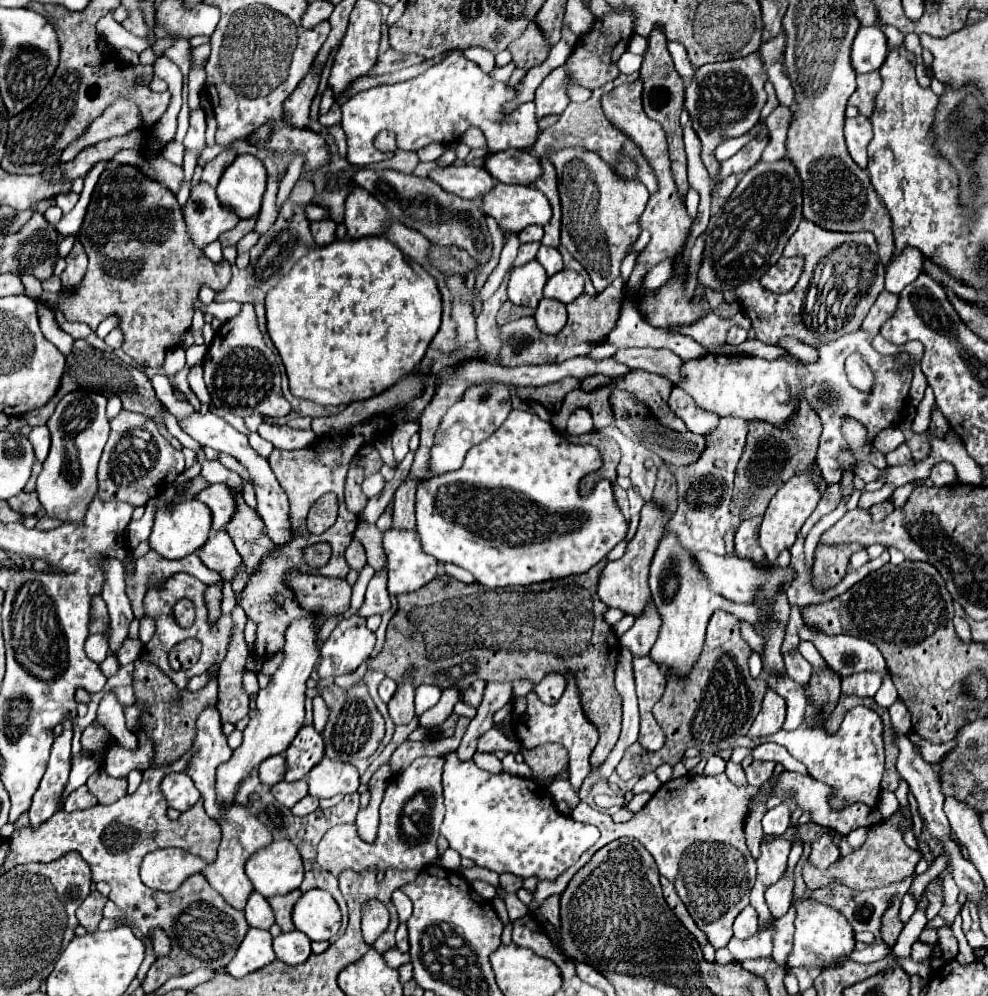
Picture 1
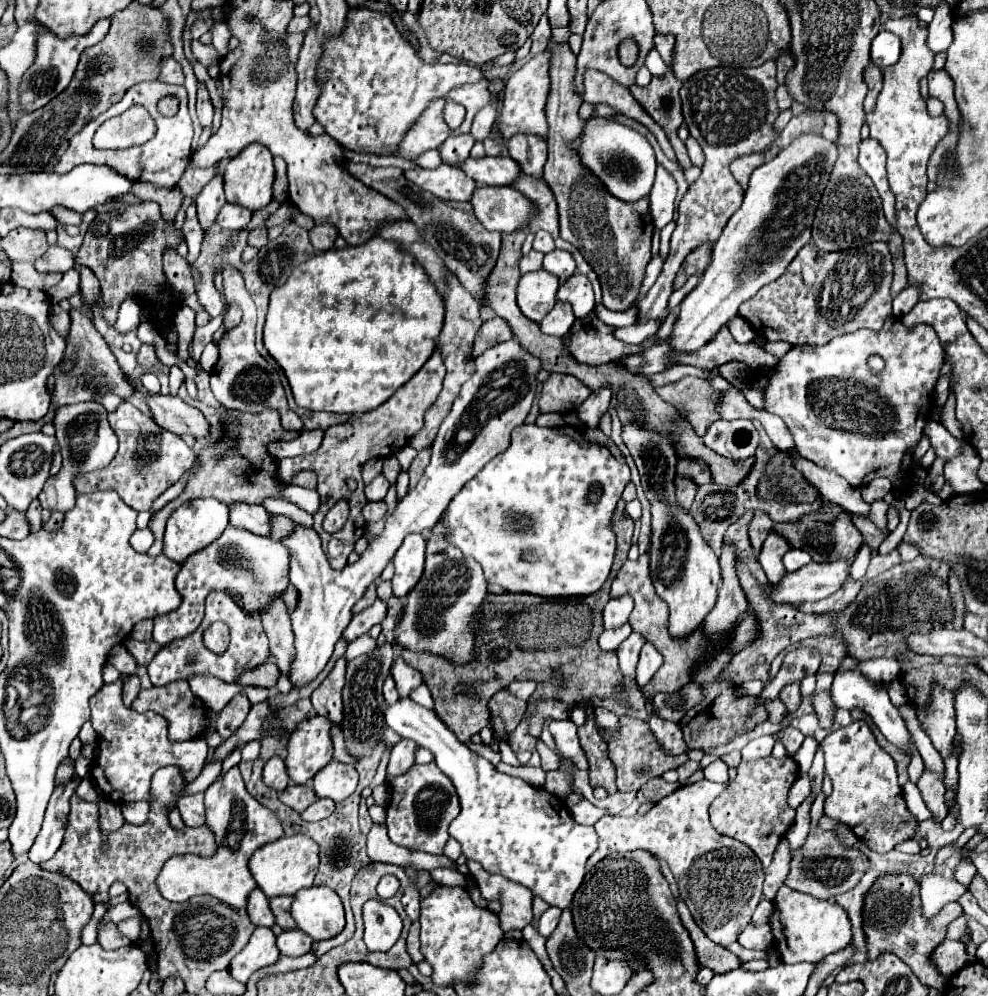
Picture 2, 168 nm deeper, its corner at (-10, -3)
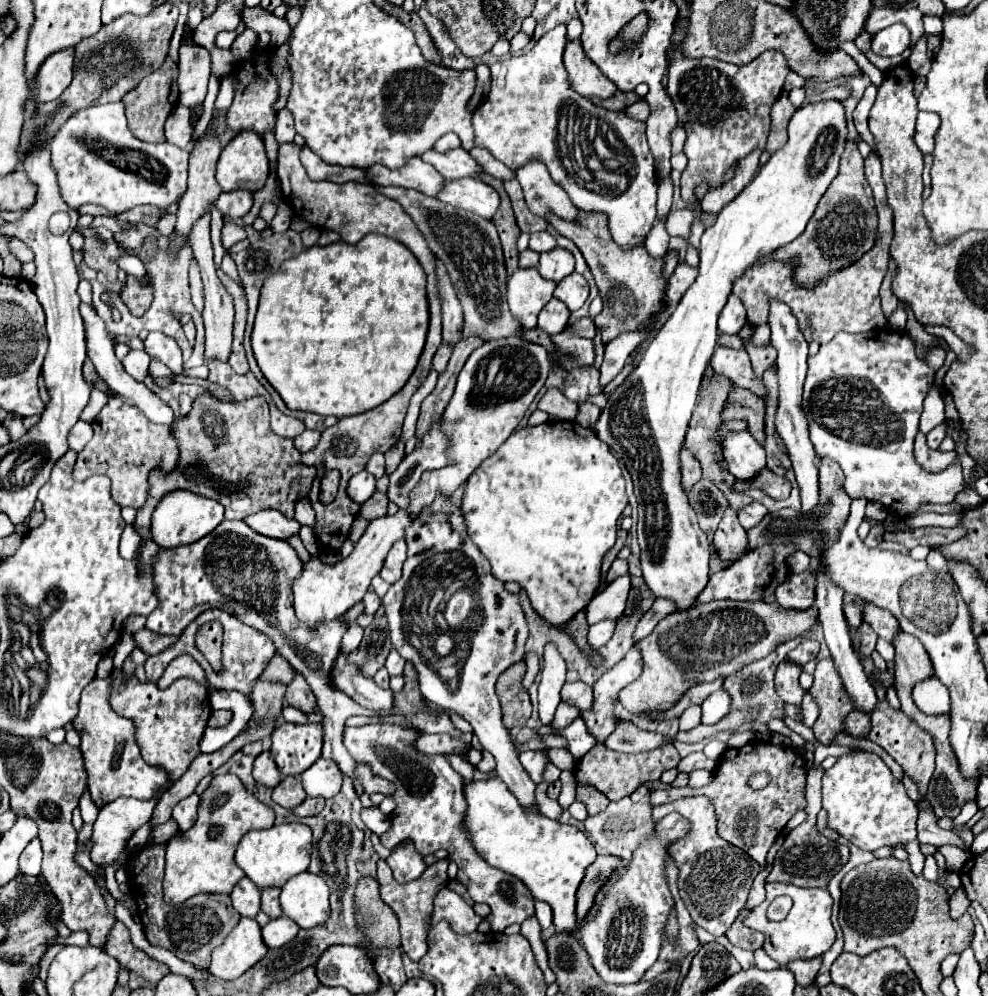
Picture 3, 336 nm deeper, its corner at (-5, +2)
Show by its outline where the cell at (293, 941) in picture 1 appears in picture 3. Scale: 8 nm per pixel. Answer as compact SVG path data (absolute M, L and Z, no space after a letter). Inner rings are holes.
M280 916L276 920L270 920L264 928L262 928L262 940L268 948L280 948L284 944L288 944L296 934L298 934L298 924L294 924L294 920Z

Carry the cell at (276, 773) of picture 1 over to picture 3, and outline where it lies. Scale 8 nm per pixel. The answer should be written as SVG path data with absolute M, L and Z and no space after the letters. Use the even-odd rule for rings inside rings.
M262 752L260 756L256 756L252 776L258 784L264 784L268 788L274 788L280 782L280 770L276 762L270 758L270 752Z

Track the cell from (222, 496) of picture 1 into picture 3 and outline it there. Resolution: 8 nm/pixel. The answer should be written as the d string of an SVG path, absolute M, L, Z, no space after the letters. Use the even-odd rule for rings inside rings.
M260 510L258 514L248 516L246 524L258 534L268 538L278 538L278 540L288 540L300 530L300 524L296 520L288 520L286 516L274 510Z

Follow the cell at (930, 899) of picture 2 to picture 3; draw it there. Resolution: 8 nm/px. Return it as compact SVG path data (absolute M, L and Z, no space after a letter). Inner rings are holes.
M856 752L838 758L822 778L822 808L828 812L828 828L836 830L850 844L868 852L882 846L902 844L914 874L922 874L924 856L916 838L916 804L906 796L902 782L892 776L880 756L872 752Z

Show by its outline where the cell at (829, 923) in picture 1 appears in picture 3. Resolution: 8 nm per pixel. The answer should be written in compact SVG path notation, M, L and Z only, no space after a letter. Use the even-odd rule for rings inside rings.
M776 882L776 884L766 884L766 900L758 908L750 910L750 914L744 918L744 924L756 932L762 932L764 934L764 946L762 946L764 952L772 960L776 960L780 966L786 966L786 962L790 962L790 960L818 958L834 944L836 932L832 928L830 914L832 914L832 896L826 888L798 888L792 884ZM776 896L792 898L792 908L782 922L770 922L766 918L766 908Z

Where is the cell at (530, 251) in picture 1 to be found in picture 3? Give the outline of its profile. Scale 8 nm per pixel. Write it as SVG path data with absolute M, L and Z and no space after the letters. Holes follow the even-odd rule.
M530 248L520 252L520 268L534 268L538 264L538 258L540 258L540 254Z

